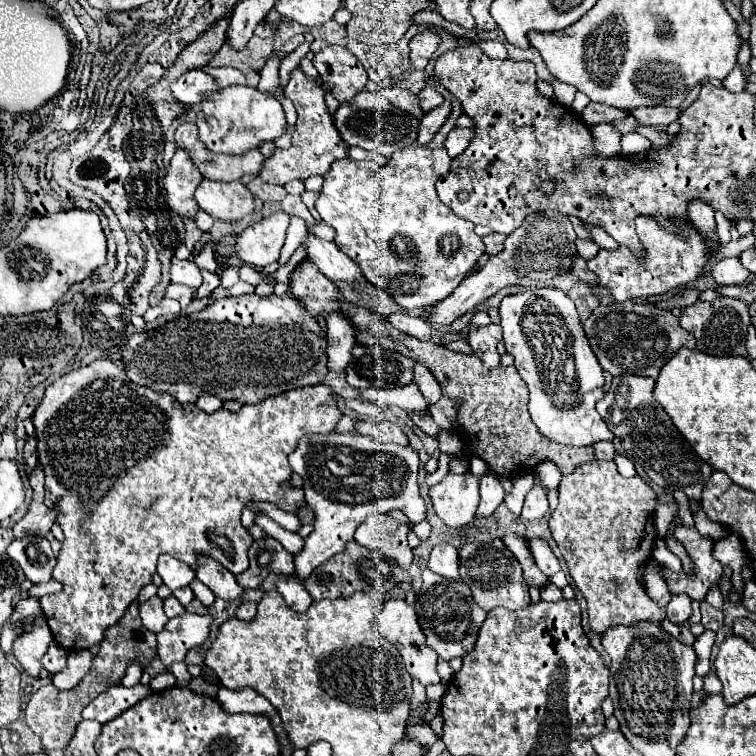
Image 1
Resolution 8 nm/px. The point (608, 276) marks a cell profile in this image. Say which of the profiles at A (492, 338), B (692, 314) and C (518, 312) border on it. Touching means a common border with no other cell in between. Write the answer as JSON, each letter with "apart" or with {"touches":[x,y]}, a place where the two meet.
{"A":"apart","B":"apart","C":"apart"}

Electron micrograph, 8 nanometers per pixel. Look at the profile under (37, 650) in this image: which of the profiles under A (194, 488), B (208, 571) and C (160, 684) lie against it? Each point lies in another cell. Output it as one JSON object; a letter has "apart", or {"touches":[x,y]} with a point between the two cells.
{"A":{"touches":[48,627]},"B":"apart","C":"apart"}

